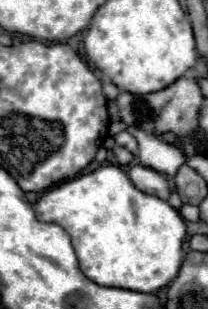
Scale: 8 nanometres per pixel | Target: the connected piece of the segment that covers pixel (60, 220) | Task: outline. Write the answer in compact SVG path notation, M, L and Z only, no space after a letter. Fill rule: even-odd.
M102 165L92 173L68 179L58 187L48 189L36 203L36 217L40 221L60 225L72 237L82 273L98 285L158 293L178 275L182 263L182 243L186 237L182 215L168 201L138 191L118 165Z

